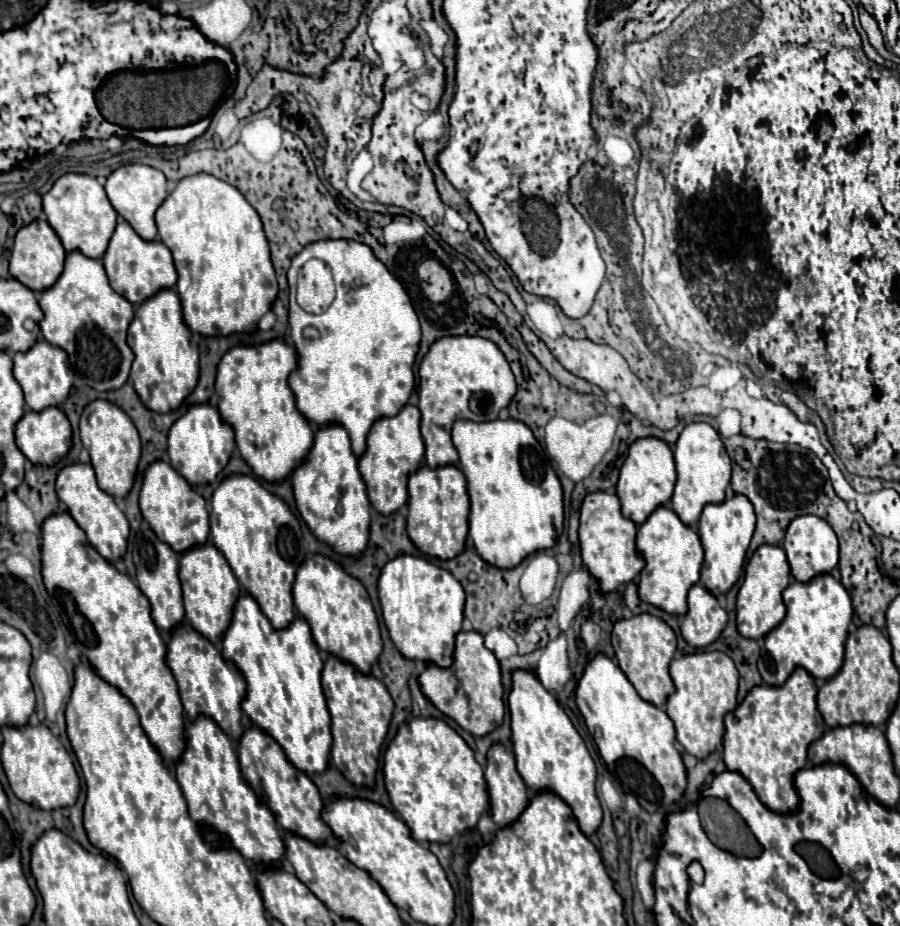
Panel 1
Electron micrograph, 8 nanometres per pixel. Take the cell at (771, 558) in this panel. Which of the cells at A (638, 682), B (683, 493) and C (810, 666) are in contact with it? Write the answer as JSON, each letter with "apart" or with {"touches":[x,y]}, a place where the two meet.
{"A":"apart","B":"apart","C":{"touches":[785,609]}}

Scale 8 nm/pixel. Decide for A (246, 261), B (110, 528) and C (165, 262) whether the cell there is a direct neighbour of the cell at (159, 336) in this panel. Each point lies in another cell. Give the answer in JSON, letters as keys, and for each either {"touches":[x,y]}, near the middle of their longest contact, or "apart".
{"A":{"touches":[182,311]},"B":"apart","C":{"touches":[153,295]}}

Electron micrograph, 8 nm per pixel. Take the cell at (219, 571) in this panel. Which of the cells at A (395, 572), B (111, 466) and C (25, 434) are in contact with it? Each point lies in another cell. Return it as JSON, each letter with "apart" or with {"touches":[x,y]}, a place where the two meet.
{"A":"apart","B":"apart","C":"apart"}

